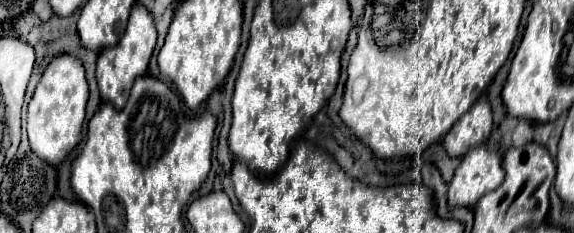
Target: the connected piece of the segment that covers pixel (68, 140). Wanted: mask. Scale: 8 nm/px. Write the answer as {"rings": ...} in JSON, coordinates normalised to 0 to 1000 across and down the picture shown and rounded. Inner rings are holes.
{"rings":[[[127,236],[96,245],[82,279],[82,305],[71,322],[71,348],[64,356],[64,382],[51,433],[47,571],[51,571],[54,648],[68,665],[75,691],[89,700],[92,717],[106,708],[110,682],[145,597],[152,425],[155,425],[155,356],[152,356],[141,262],[131,253]]]}

